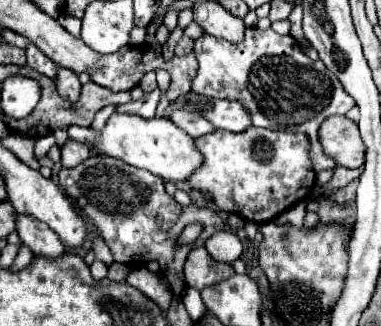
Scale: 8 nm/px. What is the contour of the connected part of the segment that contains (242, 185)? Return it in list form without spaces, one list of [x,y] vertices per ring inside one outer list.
[[[252,125],[244,133],[214,131],[194,141],[204,161],[188,177],[190,187],[200,193],[212,193],[212,201],[220,211],[240,213],[246,221],[260,225],[274,219],[302,197],[308,197],[316,183],[304,133],[282,133]]]

